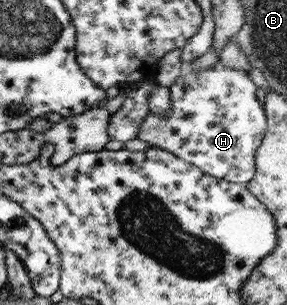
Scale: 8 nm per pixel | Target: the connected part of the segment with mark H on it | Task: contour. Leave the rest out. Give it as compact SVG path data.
M185 63L177 81L169 88L172 101L169 114L163 118L149 111L136 138L171 151L210 176L247 185L256 175L256 152L259 151L263 136L267 135L265 131L268 131L265 111L255 97L257 87L253 85L248 74L224 66L221 70L211 68L193 71L190 63Z

